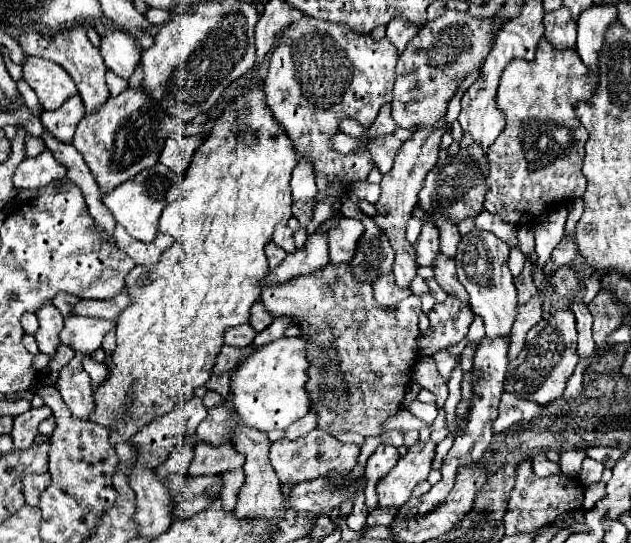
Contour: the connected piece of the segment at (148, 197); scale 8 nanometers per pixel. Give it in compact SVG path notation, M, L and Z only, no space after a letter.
M156 163L154 167L138 173L138 177L132 177L130 181L118 185L118 189L112 189L110 193L102 195L102 203L108 207L108 211L114 215L116 223L124 225L130 235L134 235L138 241L150 243L158 233L158 219L162 209L168 205L166 193L168 189L178 181L178 175L164 167L162 163Z

